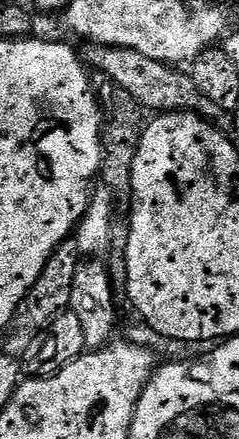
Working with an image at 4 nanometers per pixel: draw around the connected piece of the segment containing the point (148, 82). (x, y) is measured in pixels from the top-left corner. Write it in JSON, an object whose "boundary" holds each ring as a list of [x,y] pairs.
{"boundary":[[[114,49],[105,59],[109,61],[94,61],[90,68],[95,73],[104,73],[102,76],[106,80],[114,81],[119,88],[129,91],[129,95],[137,102],[140,110],[152,109],[152,114],[155,115],[180,111],[198,111],[203,115],[216,112],[215,105],[209,103],[209,99],[201,95],[197,83],[193,83],[190,72],[182,68],[164,65],[157,59],[148,59],[146,55],[141,55],[141,51],[128,49]]]}

